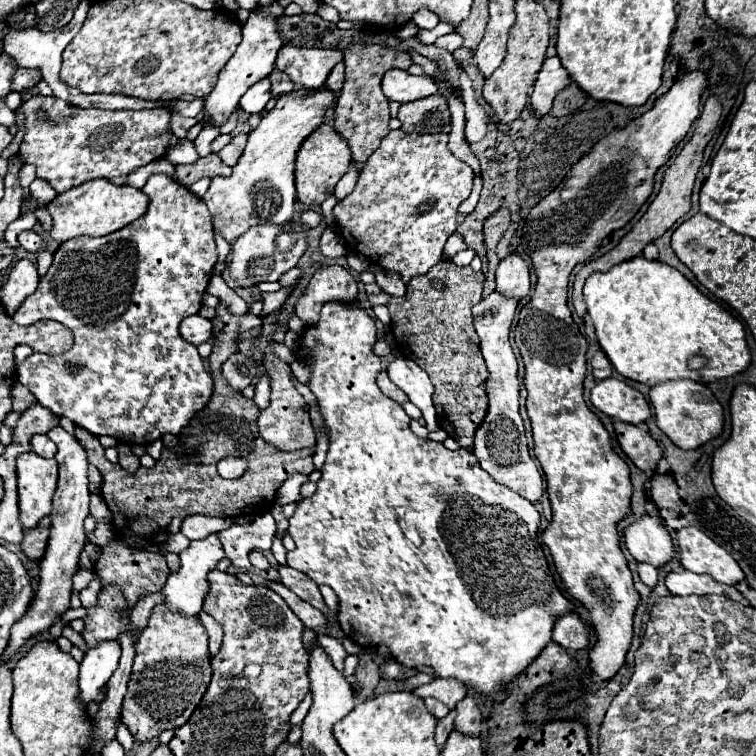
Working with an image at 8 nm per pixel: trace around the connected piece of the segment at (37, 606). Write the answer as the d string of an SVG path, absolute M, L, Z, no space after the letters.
M55 426L47 436L57 444L57 454L55 460L59 462L59 482L57 490L53 496L53 512L51 512L51 536L49 536L49 546L47 552L39 564L39 590L35 600L31 602L27 614L13 626L11 630L11 640L7 650L3 652L3 658L9 660L13 654L25 644L29 636L39 634L41 630L47 630L53 620L63 614L69 608L69 598L71 598L71 576L77 568L79 554L85 546L85 532L83 532L83 520L89 516L89 488L87 488L87 452L83 452L83 446L79 440L69 434L65 428Z

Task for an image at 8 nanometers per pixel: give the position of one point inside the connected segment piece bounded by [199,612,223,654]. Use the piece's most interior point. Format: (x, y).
(213, 629)

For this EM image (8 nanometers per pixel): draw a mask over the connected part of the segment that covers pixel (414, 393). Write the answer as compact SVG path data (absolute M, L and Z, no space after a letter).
M395 358L387 368L389 378L397 388L401 388L409 400L422 412L429 432L440 428L437 422L436 410L433 404L432 395L434 386L425 370L421 370L413 360L409 358Z

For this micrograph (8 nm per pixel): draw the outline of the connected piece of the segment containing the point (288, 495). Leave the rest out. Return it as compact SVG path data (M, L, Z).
M293 474L293 476L289 476L287 482L279 488L277 502L279 502L279 504L291 504L291 502L299 500L299 498L301 498L299 488L301 488L301 484L305 484L305 482L307 482L307 476L303 476L303 474Z

